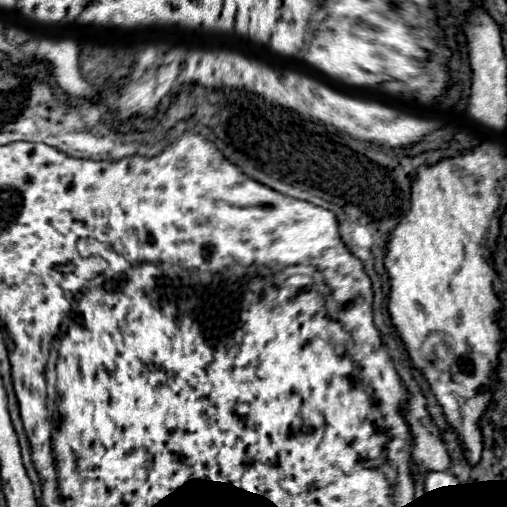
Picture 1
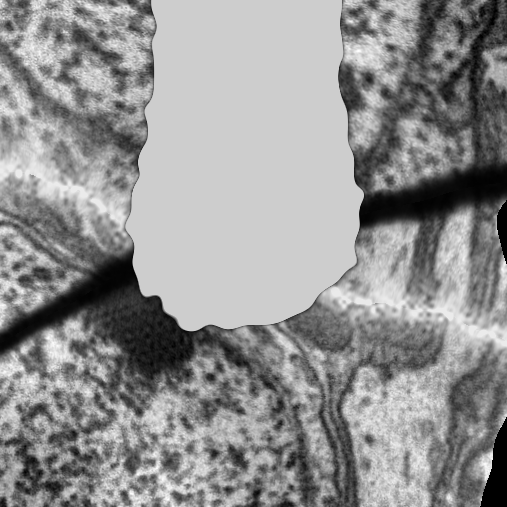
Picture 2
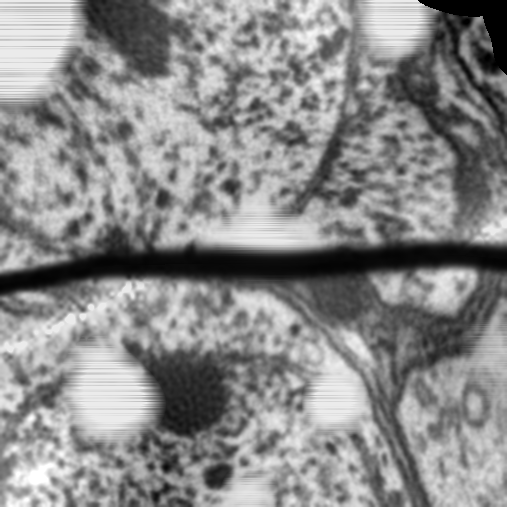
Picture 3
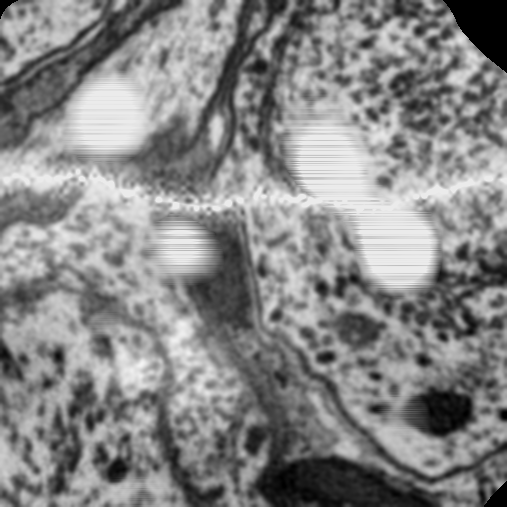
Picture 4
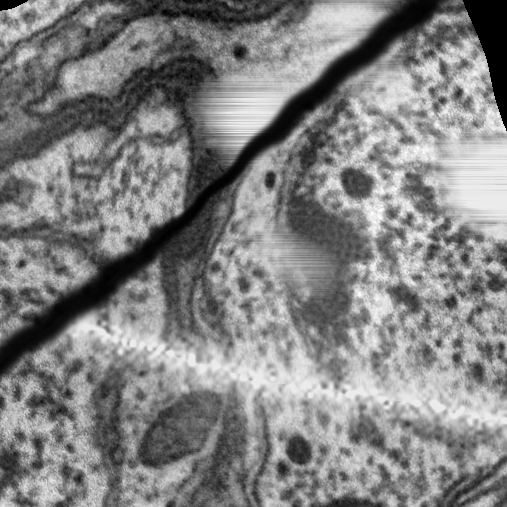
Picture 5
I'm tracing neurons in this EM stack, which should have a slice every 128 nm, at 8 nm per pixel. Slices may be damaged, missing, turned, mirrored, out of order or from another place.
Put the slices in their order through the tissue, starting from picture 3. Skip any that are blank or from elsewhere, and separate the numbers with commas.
3, 2, 5, 1, 4

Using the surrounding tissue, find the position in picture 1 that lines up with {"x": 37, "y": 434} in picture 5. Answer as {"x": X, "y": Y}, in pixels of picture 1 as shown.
{"x": 130, "y": 5}

